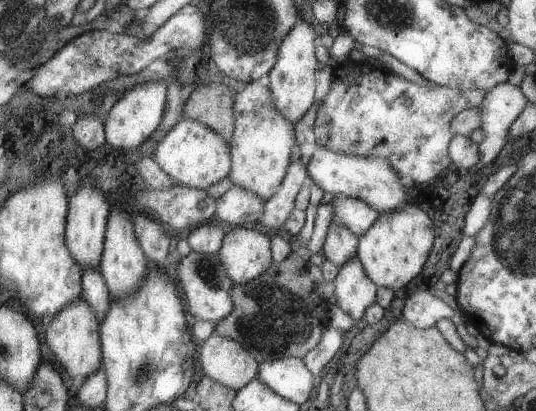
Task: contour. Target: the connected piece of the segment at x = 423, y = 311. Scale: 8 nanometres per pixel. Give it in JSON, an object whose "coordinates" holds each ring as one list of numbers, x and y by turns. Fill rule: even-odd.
{"coordinates":[[431,291,411,292,405,300,402,320,411,324,413,328,430,328,441,318,451,320,461,333,467,325,463,314,458,308,451,310,447,304,433,296]]}

